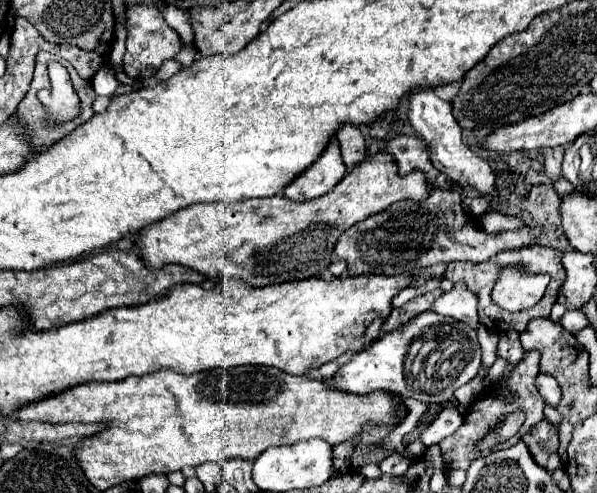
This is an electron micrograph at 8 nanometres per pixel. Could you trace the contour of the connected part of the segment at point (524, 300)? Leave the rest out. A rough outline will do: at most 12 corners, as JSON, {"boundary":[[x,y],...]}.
{"boundary":[[505,268],[493,302],[509,312],[533,308],[545,294],[549,274]]}

